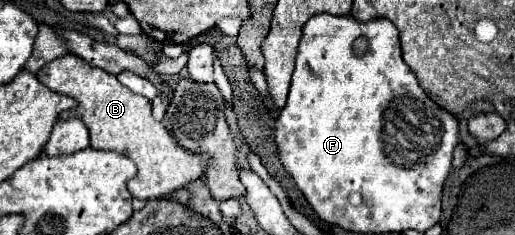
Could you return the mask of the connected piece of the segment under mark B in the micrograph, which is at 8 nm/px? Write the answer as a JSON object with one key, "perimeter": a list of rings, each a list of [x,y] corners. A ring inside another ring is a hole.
{"perimeter":[[[75,54],[61,56],[45,64],[37,72],[37,78],[47,88],[71,96],[79,102],[75,110],[61,112],[59,118],[83,120],[89,128],[93,148],[119,152],[135,162],[137,176],[127,182],[127,188],[133,198],[153,200],[169,196],[175,190],[185,188],[187,184],[203,178],[207,166],[211,164],[211,158],[207,154],[189,152],[187,148],[179,146],[175,138],[171,138],[165,124],[153,118],[153,106],[147,98],[131,92],[129,88],[123,88],[113,74],[87,64]]]}

